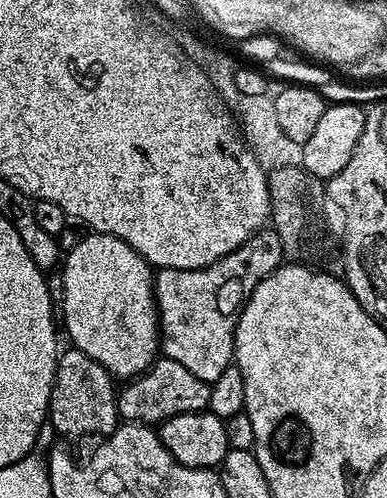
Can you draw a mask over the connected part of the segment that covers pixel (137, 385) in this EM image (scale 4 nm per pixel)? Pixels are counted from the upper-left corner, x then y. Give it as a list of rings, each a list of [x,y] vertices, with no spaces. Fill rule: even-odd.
[[[159,356],[144,374],[122,383],[118,391],[118,417],[128,422],[161,424],[173,416],[202,414],[207,410],[210,391],[211,383],[201,380],[201,376],[193,376],[185,364]]]

